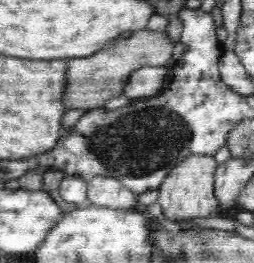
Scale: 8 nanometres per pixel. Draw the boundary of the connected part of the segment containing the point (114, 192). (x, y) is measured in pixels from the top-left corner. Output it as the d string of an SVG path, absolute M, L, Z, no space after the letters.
M95 176L87 180L87 204L136 211L138 194L125 187L118 179Z

